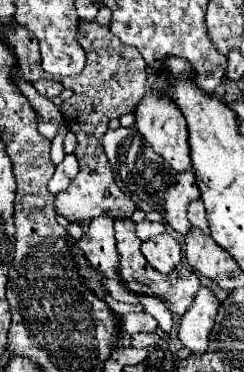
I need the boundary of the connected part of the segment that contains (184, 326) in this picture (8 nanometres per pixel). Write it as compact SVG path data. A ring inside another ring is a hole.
M201 288L191 304L191 308L181 316L179 340L191 354L201 354L209 346L209 332L215 324L219 302L215 294Z

